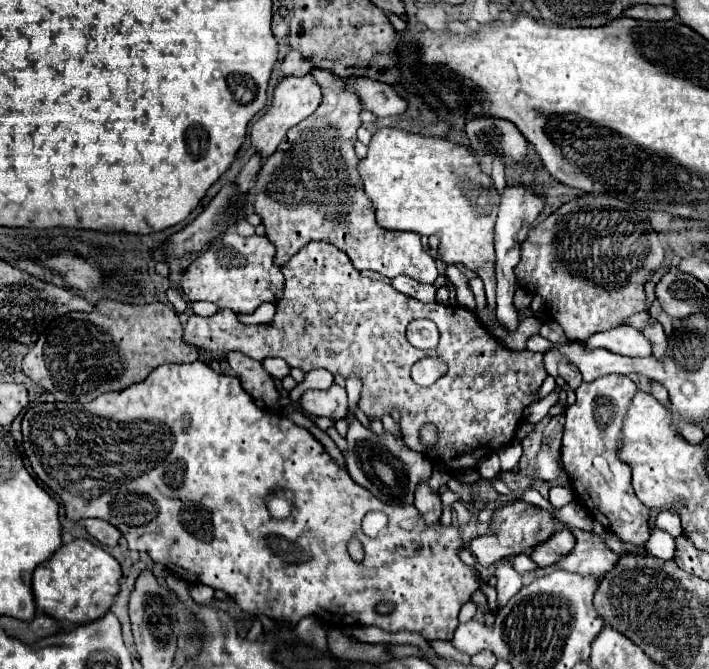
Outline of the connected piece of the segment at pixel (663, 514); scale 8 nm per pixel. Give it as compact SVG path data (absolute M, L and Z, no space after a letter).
M660 511L656 515L656 527L668 531L672 537L682 535L682 527L680 527L680 517L672 511Z

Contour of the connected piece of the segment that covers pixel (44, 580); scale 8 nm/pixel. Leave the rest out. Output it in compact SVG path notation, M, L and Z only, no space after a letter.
M74 539L72 543L62 545L48 561L36 567L32 579L34 601L40 611L54 619L66 619L74 625L92 623L112 607L120 589L120 577L120 563L110 553L86 539Z

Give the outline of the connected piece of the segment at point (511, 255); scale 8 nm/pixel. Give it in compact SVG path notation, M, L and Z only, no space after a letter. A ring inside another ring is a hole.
M508 183L502 191L502 203L498 211L498 221L494 229L494 239L496 239L496 317L498 321L508 329L514 331L518 325L518 315L512 305L514 291L518 289L518 279L514 275L514 267L520 261L520 243L524 243L524 237L528 237L528 231L532 227L532 221L542 213L546 205L546 199L534 191L524 191L520 183Z

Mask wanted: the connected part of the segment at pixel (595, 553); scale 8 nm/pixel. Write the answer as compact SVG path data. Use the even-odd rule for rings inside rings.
M566 525L566 527L574 533L576 545L568 557L556 563L556 567L574 571L574 573L582 573L582 575L594 575L596 579L602 579L606 571L614 567L614 563L618 561L618 555L608 551L608 547L598 535L586 533L572 525Z

